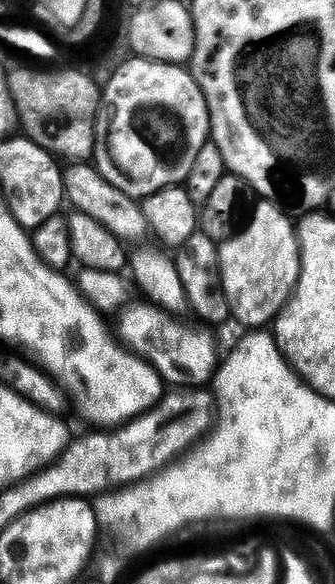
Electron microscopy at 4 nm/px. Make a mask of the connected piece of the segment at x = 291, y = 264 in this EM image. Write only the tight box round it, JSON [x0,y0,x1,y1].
[220,200,301,328]

